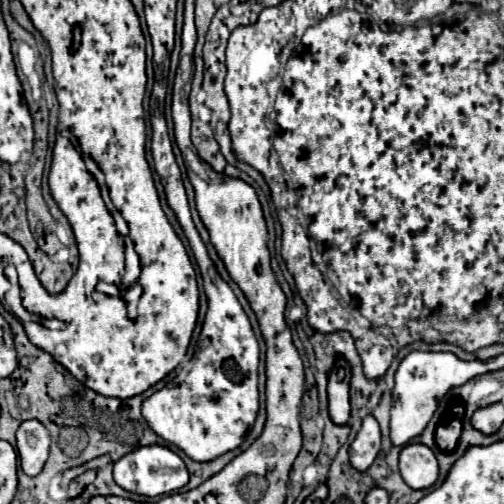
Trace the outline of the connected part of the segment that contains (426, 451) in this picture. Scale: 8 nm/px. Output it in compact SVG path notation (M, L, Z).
M424 444L404 446L400 452L400 474L412 490L432 488L438 480L438 462L434 452Z

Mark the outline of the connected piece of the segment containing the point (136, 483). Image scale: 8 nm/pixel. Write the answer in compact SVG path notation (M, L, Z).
M152 444L152 446L136 448L134 452L122 456L114 464L114 482L118 486L122 486L124 490L134 492L134 494L162 496L162 494L170 494L170 492L184 488L188 484L188 470L176 452L172 452L170 448Z

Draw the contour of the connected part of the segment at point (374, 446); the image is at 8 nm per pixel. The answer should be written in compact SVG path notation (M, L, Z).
M368 416L364 418L362 430L358 432L356 440L350 444L350 464L356 470L364 472L372 466L378 452L380 452L380 428L378 422L372 416Z

